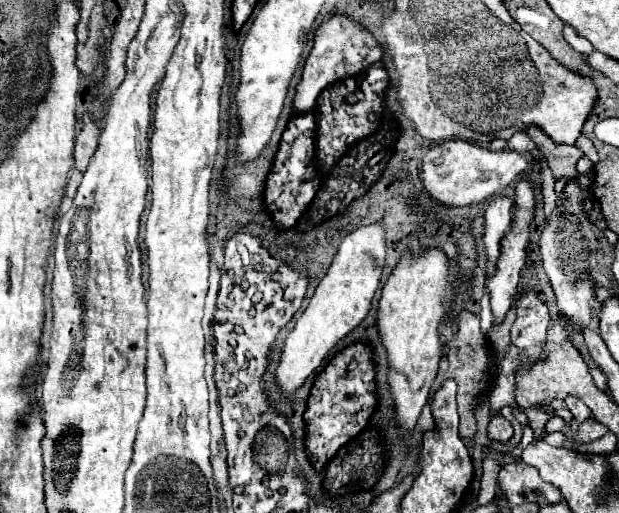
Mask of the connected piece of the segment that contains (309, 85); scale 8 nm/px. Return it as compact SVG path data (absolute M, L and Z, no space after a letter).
M332 16L328 22L320 24L320 28L316 30L312 52L304 64L302 78L296 86L294 106L292 106L294 114L304 114L308 110L312 112L316 106L316 98L324 88L344 78L352 78L352 74L364 72L366 68L376 64L380 58L382 58L382 50L378 48L376 40L362 30L360 24L348 20L346 16Z

